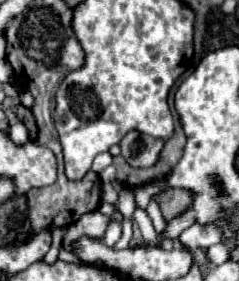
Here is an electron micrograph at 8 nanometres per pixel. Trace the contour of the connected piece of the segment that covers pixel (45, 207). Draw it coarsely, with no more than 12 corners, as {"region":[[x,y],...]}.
{"region":[[52,142],[58,180],[26,194],[34,232],[72,224],[100,204],[100,178],[64,174]]}

